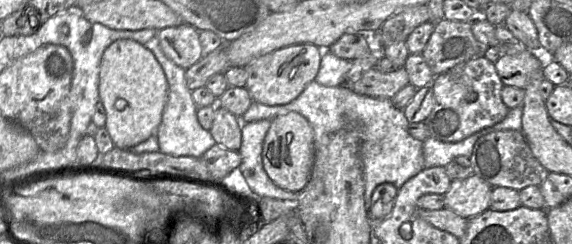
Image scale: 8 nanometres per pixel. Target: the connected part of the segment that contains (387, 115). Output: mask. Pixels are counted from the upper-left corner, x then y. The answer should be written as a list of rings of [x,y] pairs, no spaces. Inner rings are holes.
[[[316,81],[310,82],[302,93],[288,104],[268,106],[252,101],[247,111],[240,118],[240,126],[246,122],[253,122],[263,119],[272,120],[277,116],[285,115],[289,112],[297,112],[307,119],[314,130],[315,147],[323,137],[331,135],[344,128],[356,128],[360,132],[360,157],[364,175],[364,201],[368,212],[371,196],[379,184],[392,183],[398,189],[410,178],[418,174],[424,168],[423,142],[414,139],[408,132],[409,122],[403,110],[396,108],[391,99],[378,98],[366,95],[359,95],[353,92],[348,86],[339,85],[326,87]]]

